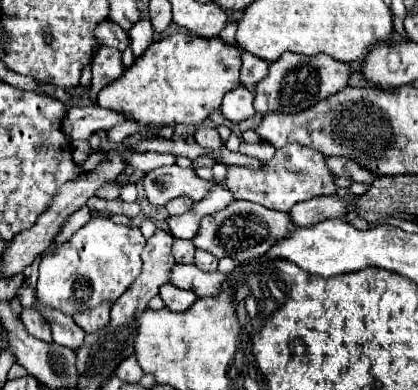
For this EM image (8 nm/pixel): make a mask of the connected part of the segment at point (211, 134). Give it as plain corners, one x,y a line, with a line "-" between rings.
202,127
202,129
198,129
198,131
194,133
194,139
196,139
198,145
202,145
202,147
206,147
206,149
222,149
222,147
224,147
224,141
220,139
220,135
218,135
216,129
206,129
206,127

